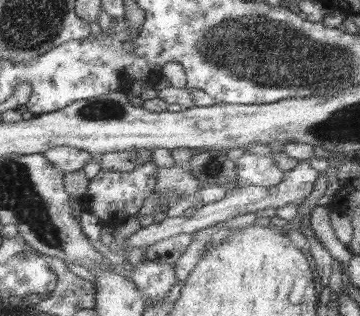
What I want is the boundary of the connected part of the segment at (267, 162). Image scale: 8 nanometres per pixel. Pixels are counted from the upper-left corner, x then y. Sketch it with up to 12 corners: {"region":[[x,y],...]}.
{"region":[[248,149],[235,163],[240,188],[270,190],[285,176]]}

